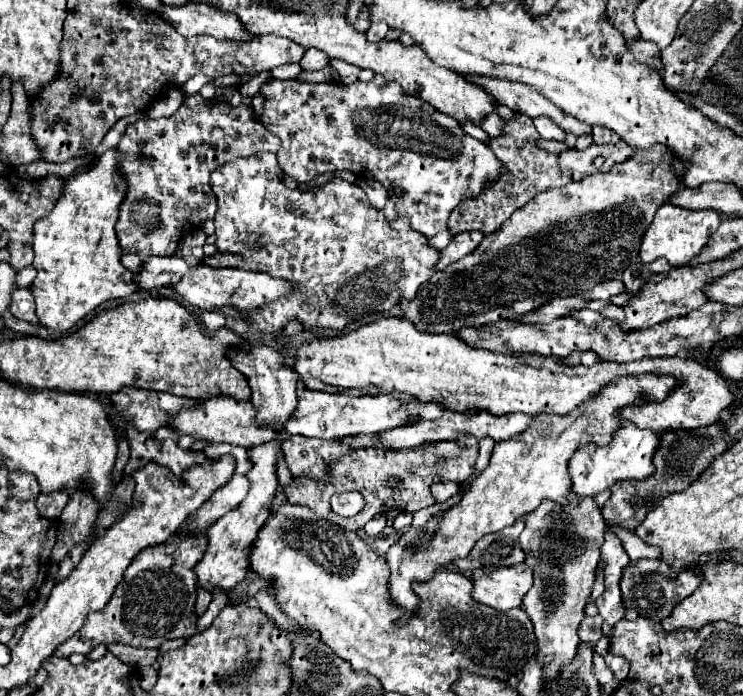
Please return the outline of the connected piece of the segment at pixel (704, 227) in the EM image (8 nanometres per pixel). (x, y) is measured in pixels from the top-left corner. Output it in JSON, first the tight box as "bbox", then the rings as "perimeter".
{"bbox":[641,203,721,267],"perimeter":[[[663,203],[649,225],[649,229],[643,235],[641,243],[641,261],[643,263],[653,263],[659,257],[665,257],[673,267],[681,267],[691,263],[703,249],[705,243],[709,243],[709,235],[717,231],[721,223],[721,217],[717,211],[693,211],[693,209],[683,209],[673,203]]]}

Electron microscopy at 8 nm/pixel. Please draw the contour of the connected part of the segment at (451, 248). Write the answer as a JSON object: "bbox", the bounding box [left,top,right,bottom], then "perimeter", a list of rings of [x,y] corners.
{"bbox":[435,231,485,271],"perimeter":[[[463,231],[463,233],[459,233],[459,235],[443,249],[441,259],[439,259],[439,263],[437,263],[435,269],[441,271],[441,269],[445,269],[447,265],[451,265],[451,263],[459,261],[461,257],[469,255],[469,253],[481,243],[483,237],[485,237],[485,235],[483,235],[481,231]]]}

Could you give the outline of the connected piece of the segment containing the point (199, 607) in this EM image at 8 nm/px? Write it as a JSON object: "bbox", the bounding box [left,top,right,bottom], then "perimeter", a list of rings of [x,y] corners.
{"bbox":[195,588,212,616],"perimeter":[[[198,588],[197,600],[195,603],[195,612],[197,613],[198,616],[201,616],[203,615],[203,613],[205,613],[211,602],[211,599],[212,599],[211,593],[202,588]]]}

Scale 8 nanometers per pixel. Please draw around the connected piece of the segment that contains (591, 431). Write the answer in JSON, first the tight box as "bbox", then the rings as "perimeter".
{"bbox":[385,373,677,617],"perimeter":[[[653,373],[617,379],[595,399],[579,405],[569,415],[537,415],[527,431],[509,441],[497,443],[487,469],[477,477],[477,481],[473,481],[471,489],[459,503],[447,511],[439,511],[423,527],[409,527],[409,531],[405,531],[399,541],[389,547],[385,555],[389,565],[389,599],[413,617],[421,605],[419,595],[413,591],[413,583],[429,581],[439,567],[449,567],[451,561],[467,557],[477,539],[513,525],[519,517],[535,511],[545,497],[557,497],[557,503],[567,503],[567,495],[571,491],[567,463],[575,451],[589,443],[609,443],[615,429],[621,425],[617,419],[619,407],[641,403],[647,397],[661,401],[675,385],[677,379]]]}

